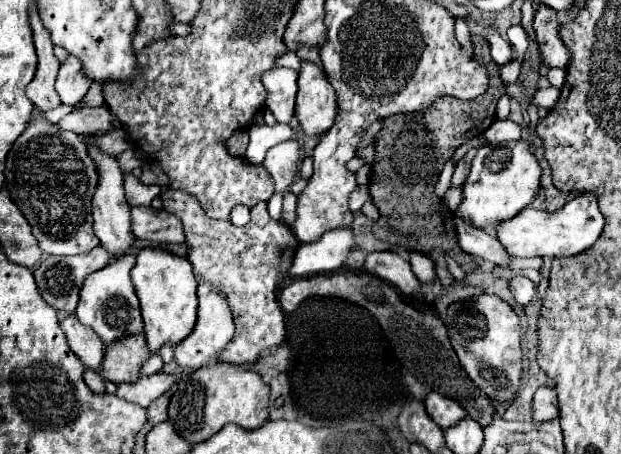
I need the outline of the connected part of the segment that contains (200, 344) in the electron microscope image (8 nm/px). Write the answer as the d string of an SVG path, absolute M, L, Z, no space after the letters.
M201 282L199 290L199 308L197 308L197 322L193 332L175 346L175 362L183 368L183 370L197 370L201 366L207 364L217 364L219 362L219 354L225 350L225 346L229 344L229 340L233 338L233 314L227 306L225 296L219 292L219 288L213 288L211 284Z

